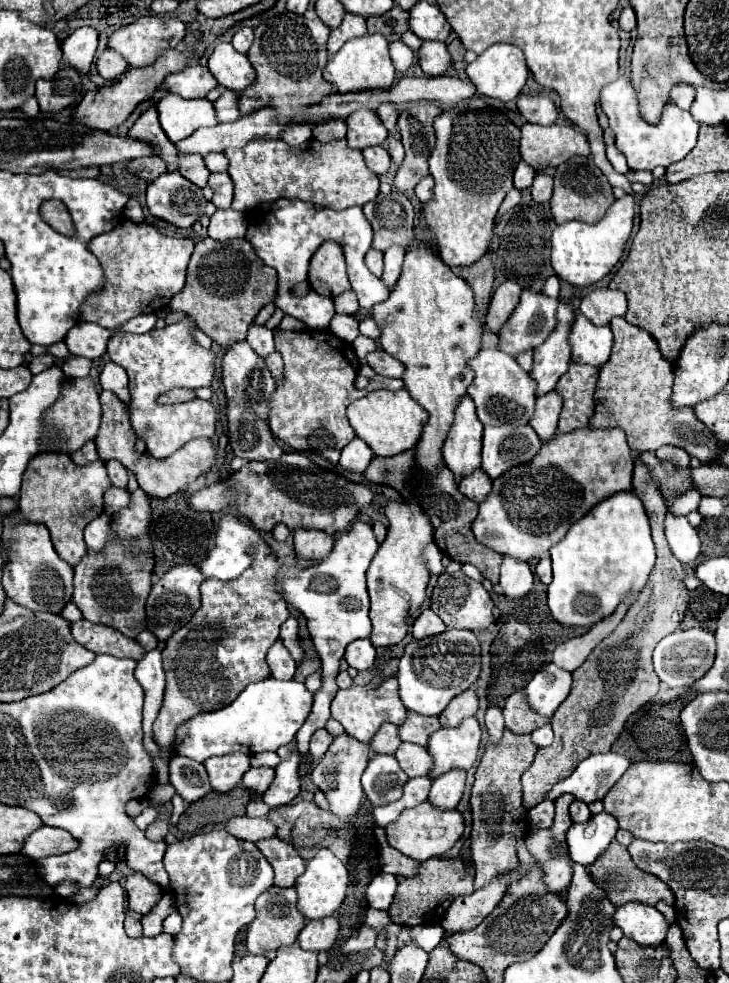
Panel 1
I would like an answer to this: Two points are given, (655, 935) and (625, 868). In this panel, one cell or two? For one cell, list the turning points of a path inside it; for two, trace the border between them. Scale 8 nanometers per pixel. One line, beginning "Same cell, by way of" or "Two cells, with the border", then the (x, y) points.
Two cells, with the border (617, 907), (632, 902), (643, 903), (643, 905), (650, 905), (651, 907), (655, 907)

